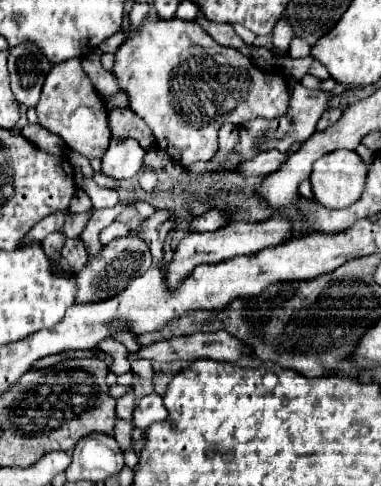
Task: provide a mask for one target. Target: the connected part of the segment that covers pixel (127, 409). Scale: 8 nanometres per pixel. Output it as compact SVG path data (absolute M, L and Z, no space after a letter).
M131 388L127 394L123 394L123 396L117 400L117 406L115 406L117 416L123 418L123 420L127 420L127 422L131 422L133 406L135 406L135 394L133 394L133 388Z

